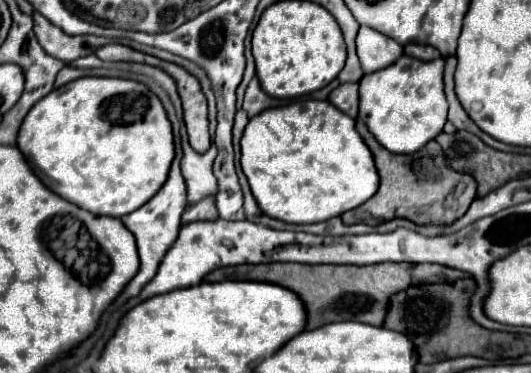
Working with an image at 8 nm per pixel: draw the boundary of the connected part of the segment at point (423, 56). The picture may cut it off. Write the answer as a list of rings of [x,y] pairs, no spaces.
[[[406,44],[404,54],[420,58],[420,60],[436,60],[436,58],[440,58],[440,52],[436,48],[432,48],[432,46],[426,46],[426,44]]]

